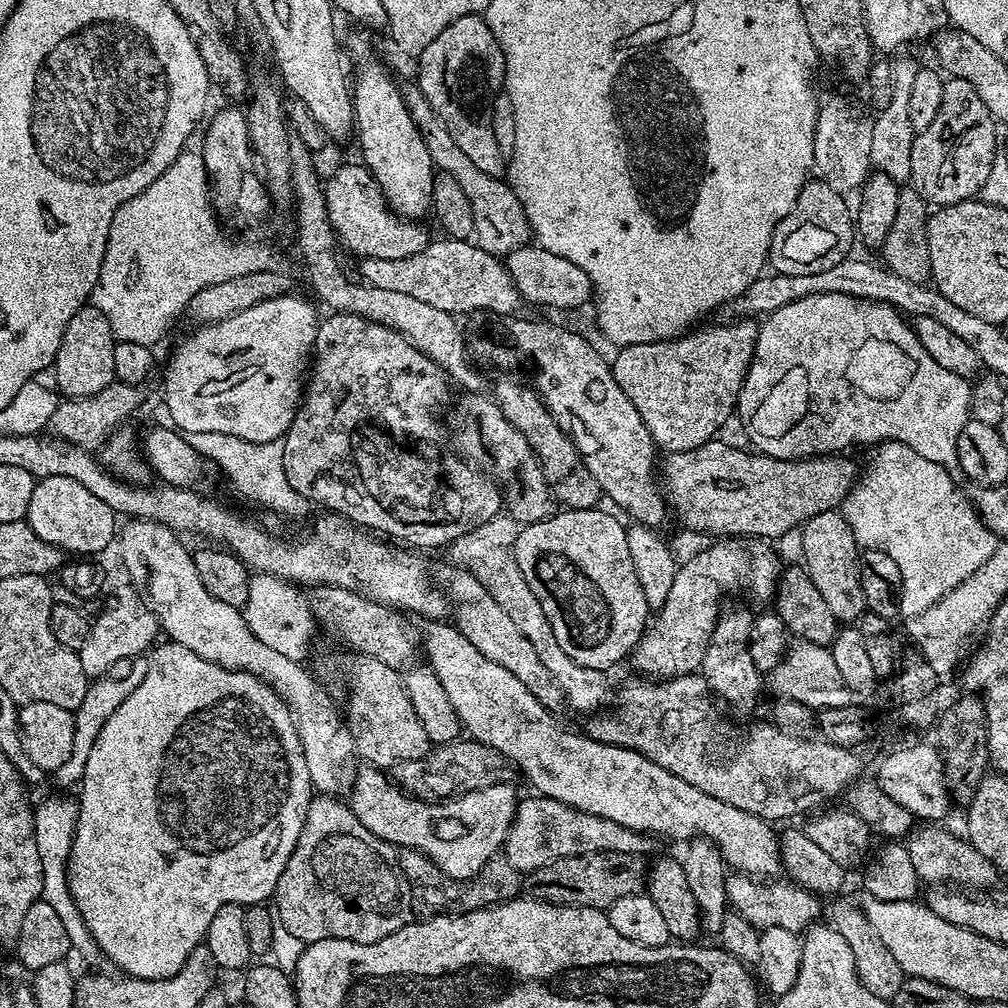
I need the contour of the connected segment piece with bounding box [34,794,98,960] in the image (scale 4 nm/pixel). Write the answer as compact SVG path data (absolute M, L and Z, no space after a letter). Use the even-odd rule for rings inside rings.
M56 794L45 802L41 808L34 812L34 834L38 842L38 858L42 858L42 894L40 899L46 902L46 906L52 907L54 914L62 921L62 927L66 929L71 951L80 956L92 960L98 956L98 949L88 933L82 914L70 894L68 885L68 859L72 853L72 839L76 837L76 819L80 817L80 805L68 794Z

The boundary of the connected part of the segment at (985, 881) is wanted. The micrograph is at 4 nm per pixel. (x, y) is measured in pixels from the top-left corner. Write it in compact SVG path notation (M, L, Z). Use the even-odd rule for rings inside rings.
M924 822L921 823L919 826L913 827L912 831L908 833L906 837L906 847L910 854L910 861L911 865L914 866L914 870L917 872L917 878L920 882L923 882L925 885L928 886L959 886L961 889L964 890L992 890L988 888L992 888L995 886L996 883L1002 880L1002 877L999 872L997 872L996 868L989 862L986 858L982 858L982 854L978 854L978 850L974 850L974 846L968 843L967 839L963 835L955 836L952 832L947 832L946 829L940 828L944 826L937 826L935 823L932 822Z

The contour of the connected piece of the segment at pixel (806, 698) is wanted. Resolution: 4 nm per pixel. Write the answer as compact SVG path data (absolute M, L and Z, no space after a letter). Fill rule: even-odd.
M797 639L785 651L778 666L774 666L767 673L766 684L777 692L777 697L802 702L802 706L813 710L846 708L854 700L854 693L848 689L846 682L842 682L842 674L838 674L838 666L834 663L831 651L823 645L811 644L810 641L802 639Z

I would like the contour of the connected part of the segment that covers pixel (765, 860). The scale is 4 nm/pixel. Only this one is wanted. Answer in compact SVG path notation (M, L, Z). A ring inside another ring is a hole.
M424 620L422 624L422 652L428 655L427 667L434 670L438 682L446 690L450 702L458 714L463 731L480 744L498 750L512 765L533 784L535 791L542 796L562 802L566 806L576 808L586 814L594 814L598 818L606 818L610 822L618 822L618 826L626 826L635 832L652 833L657 837L665 836L668 840L688 842L693 838L704 837L715 844L721 853L725 865L740 874L753 878L776 878L781 875L780 842L777 833L772 833L773 825L767 820L746 814L670 774L670 770L662 770L650 758L646 758L633 748L623 748L621 744L603 744L593 740L583 731L571 732L556 721L557 717L549 712L546 706L538 702L506 666L498 666L498 662L490 662L470 638L466 638L456 629L455 623L444 620Z

